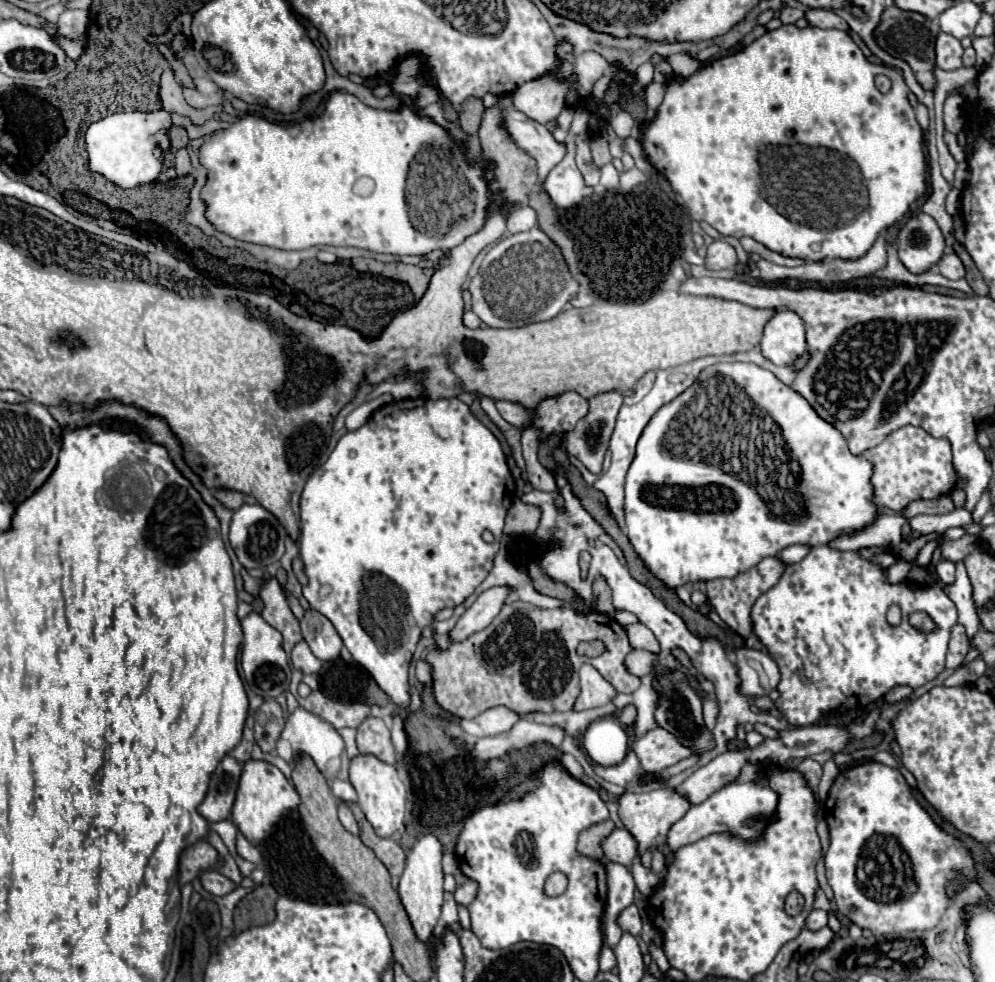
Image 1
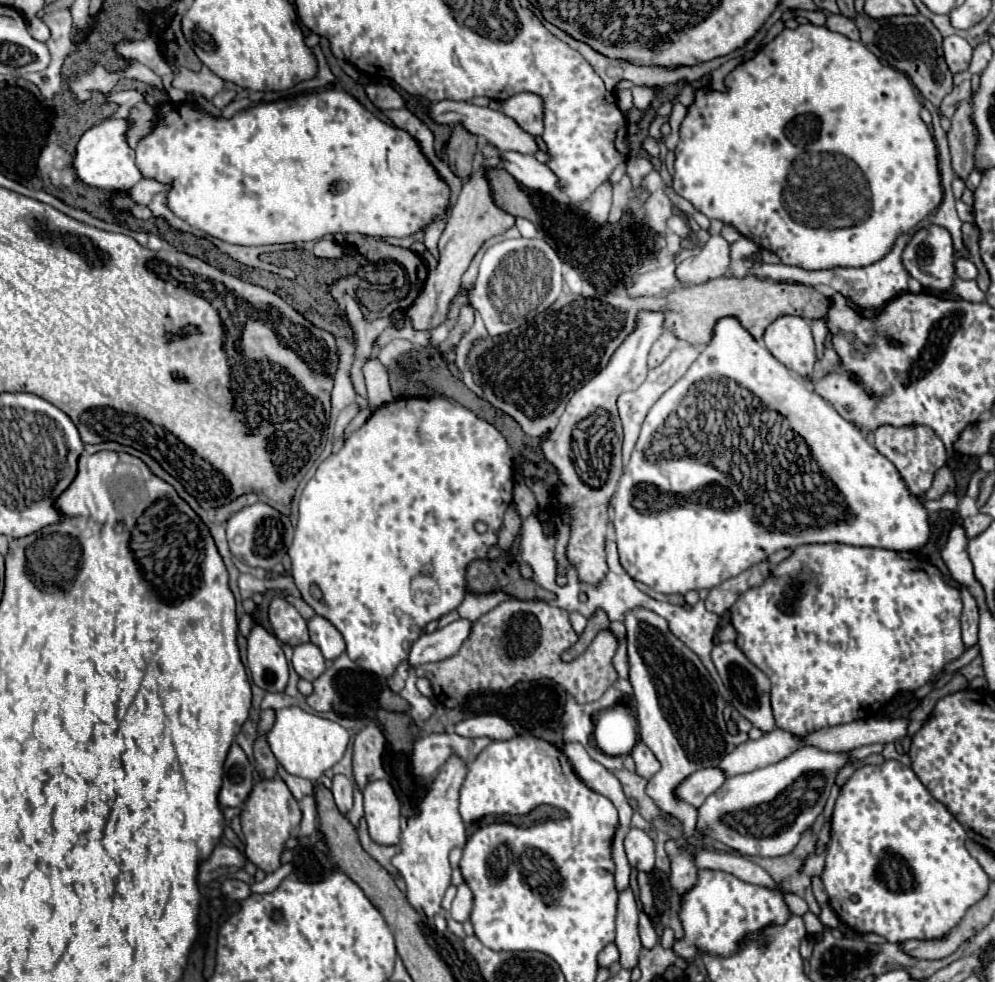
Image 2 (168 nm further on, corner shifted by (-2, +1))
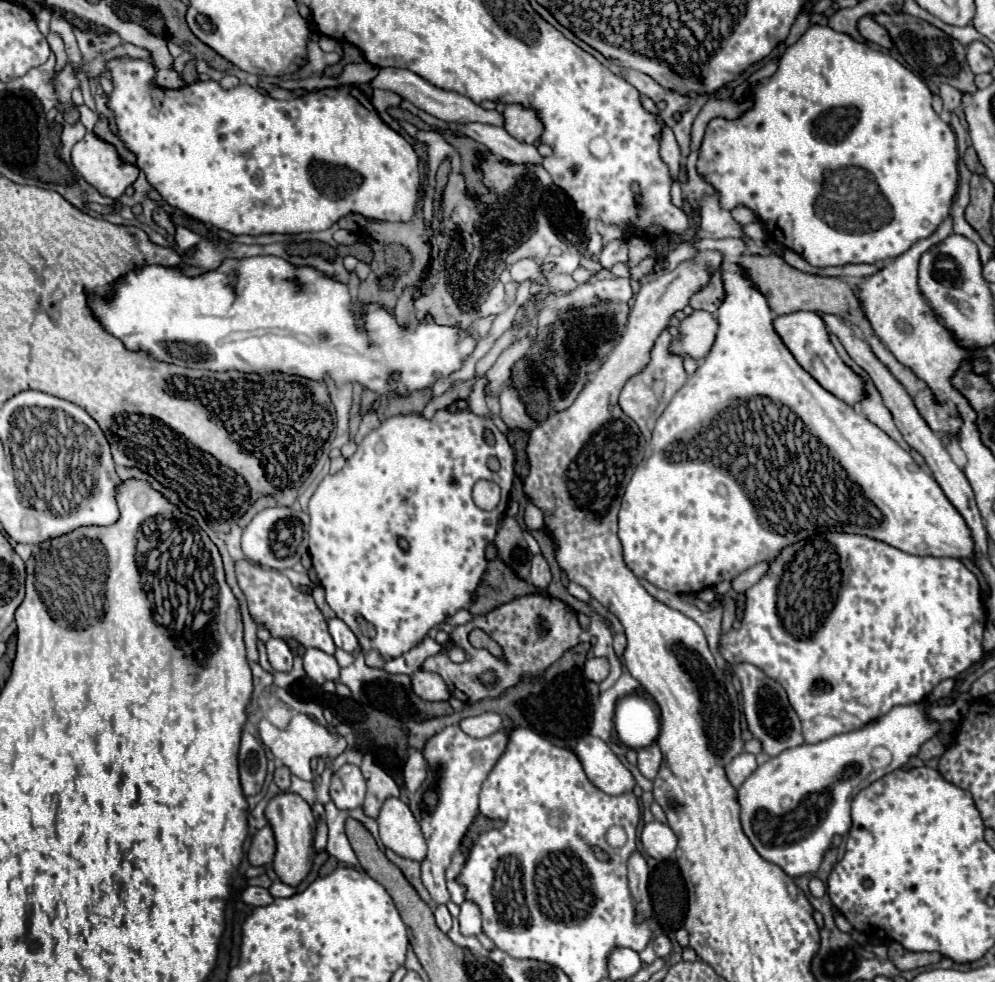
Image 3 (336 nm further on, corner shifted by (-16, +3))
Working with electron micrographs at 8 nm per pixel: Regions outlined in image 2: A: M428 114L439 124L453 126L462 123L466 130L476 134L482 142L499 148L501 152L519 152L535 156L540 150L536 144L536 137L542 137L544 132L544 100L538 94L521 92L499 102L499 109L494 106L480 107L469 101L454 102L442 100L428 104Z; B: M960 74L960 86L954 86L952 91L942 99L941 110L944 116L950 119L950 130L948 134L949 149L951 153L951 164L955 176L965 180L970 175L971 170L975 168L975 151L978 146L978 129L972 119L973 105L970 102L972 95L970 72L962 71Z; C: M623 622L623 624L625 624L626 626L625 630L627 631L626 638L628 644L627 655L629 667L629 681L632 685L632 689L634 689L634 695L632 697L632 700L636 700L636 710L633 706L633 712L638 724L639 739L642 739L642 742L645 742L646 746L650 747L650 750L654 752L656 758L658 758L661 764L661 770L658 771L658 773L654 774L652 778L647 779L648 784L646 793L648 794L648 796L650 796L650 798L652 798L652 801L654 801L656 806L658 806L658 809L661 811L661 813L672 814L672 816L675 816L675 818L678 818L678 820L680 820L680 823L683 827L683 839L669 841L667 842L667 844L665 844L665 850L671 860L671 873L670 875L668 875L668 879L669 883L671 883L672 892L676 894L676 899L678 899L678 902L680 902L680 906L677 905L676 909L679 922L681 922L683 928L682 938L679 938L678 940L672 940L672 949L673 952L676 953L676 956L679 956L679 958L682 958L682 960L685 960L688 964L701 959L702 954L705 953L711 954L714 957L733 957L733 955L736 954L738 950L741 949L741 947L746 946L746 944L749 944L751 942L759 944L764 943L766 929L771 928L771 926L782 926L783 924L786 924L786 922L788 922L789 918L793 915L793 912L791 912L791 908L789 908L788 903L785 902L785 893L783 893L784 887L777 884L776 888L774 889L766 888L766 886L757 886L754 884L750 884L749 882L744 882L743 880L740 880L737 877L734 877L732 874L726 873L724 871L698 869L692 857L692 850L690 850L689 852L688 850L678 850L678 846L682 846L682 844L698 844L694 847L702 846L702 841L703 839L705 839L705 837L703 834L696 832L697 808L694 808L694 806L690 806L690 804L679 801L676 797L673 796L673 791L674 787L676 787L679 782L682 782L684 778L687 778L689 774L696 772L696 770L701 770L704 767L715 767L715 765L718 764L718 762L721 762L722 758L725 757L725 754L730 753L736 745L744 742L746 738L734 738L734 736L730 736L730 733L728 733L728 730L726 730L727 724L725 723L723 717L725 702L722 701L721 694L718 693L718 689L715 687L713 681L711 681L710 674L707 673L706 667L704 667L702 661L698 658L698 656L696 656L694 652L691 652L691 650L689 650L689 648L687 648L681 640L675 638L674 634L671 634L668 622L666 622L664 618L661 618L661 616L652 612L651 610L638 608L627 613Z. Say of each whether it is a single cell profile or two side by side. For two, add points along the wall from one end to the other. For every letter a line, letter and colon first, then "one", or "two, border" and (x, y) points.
A: two, border (499, 108), (517, 121), (535, 137)
B: two, border (969, 101), (963, 100), (957, 106), (950, 119)
C: two, border (698, 869), (694, 883), (677, 896)

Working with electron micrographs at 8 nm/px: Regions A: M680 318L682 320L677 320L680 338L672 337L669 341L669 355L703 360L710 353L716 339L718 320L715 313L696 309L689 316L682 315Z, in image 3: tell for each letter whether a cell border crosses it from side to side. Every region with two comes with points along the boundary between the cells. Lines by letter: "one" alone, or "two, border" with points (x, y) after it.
A: one

